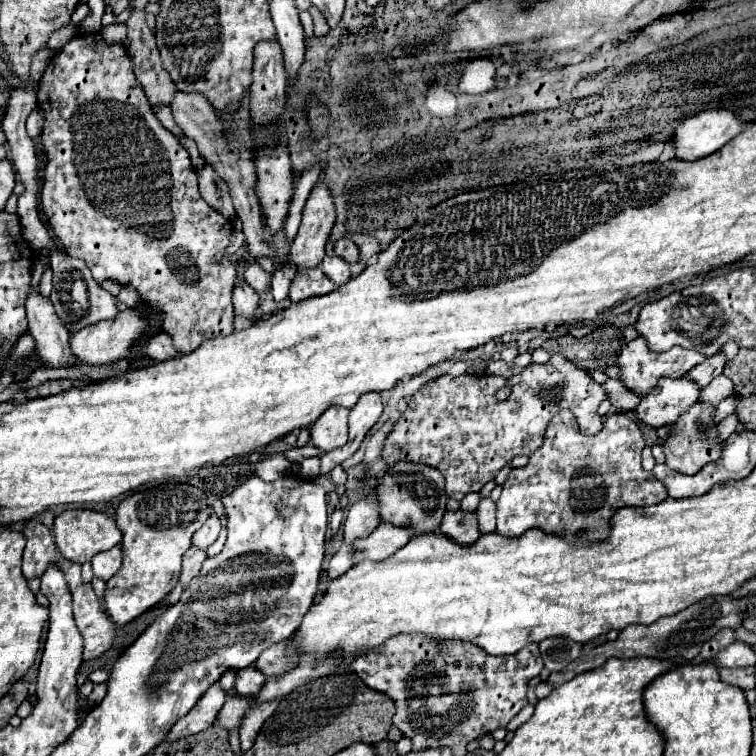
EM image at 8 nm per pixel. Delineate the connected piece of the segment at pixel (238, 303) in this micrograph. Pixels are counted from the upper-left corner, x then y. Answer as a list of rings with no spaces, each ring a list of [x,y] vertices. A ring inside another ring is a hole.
[[[237,283],[233,289],[233,307],[237,315],[245,315],[245,317],[253,317],[255,309],[257,309],[257,293],[249,283]]]

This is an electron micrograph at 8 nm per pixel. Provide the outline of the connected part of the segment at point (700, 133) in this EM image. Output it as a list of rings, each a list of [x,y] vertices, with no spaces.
[[[701,111],[687,117],[673,129],[675,155],[683,161],[697,161],[729,143],[743,127],[731,111]]]

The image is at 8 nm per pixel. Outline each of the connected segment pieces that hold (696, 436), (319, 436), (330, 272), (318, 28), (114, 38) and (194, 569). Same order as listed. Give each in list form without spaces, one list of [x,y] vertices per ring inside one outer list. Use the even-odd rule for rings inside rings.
[[[695,403],[687,415],[681,417],[681,421],[677,421],[675,427],[675,435],[669,437],[663,443],[663,451],[667,455],[667,465],[683,475],[695,475],[697,471],[701,471],[707,463],[717,461],[721,457],[721,443],[717,439],[717,425],[713,423],[713,407],[705,405],[705,403]]]
[[[329,407],[311,427],[311,441],[323,453],[343,447],[347,443],[349,409]]]
[[[325,255],[325,259],[321,261],[321,269],[323,273],[339,287],[343,283],[347,283],[351,279],[351,273],[349,273],[349,263],[343,261],[341,257],[337,255]]]
[[[309,7],[309,13],[313,15],[313,21],[315,21],[315,37],[323,37],[329,29],[329,25],[325,23],[325,17],[321,13],[317,13],[315,7]]]
[[[103,27],[103,39],[107,43],[123,43],[127,27]]]
[[[191,545],[191,547],[185,551],[185,555],[183,555],[183,571],[181,571],[181,577],[179,577],[179,581],[181,581],[183,587],[185,587],[193,577],[199,575],[199,569],[201,569],[205,557],[207,557],[207,553],[205,553],[203,549],[195,547],[195,545]]]

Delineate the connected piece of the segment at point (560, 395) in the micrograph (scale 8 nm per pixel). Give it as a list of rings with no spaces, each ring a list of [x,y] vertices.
[[[553,355],[547,363],[531,363],[521,373],[511,377],[511,397],[497,401],[495,391],[507,385],[499,375],[441,375],[421,387],[407,409],[399,415],[391,433],[385,439],[381,459],[387,467],[399,461],[421,463],[439,469],[445,477],[445,493],[453,499],[463,499],[467,493],[481,491],[513,457],[531,457],[541,439],[549,419],[561,411],[571,409],[585,435],[595,435],[603,427],[598,407],[605,399],[603,385],[595,383],[591,375],[563,355]]]

